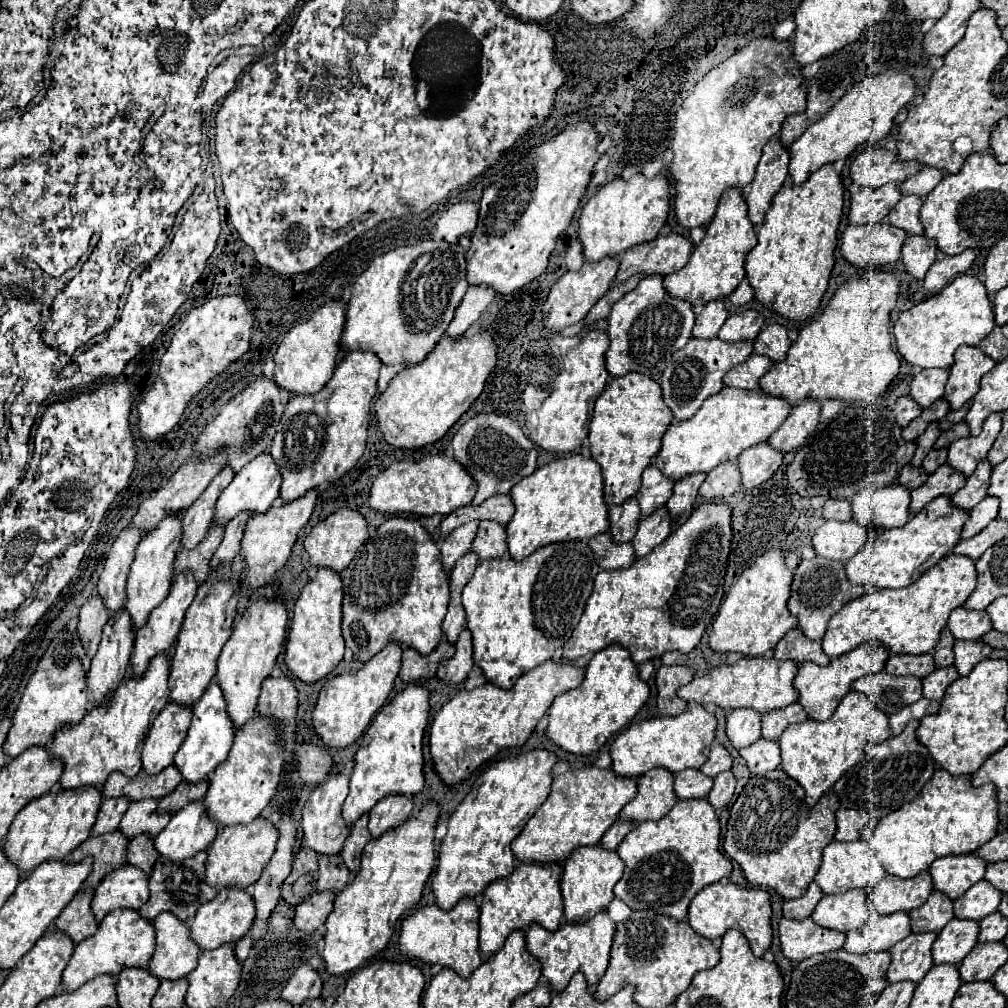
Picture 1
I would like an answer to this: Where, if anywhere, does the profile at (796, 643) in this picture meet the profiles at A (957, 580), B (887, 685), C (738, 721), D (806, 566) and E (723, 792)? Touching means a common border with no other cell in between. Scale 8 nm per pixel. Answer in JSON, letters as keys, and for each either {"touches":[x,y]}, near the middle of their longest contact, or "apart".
{"A":{"touches":[823,649]},"B":"apart","C":"apart","D":{"touches":[806,635]},"E":"apart"}

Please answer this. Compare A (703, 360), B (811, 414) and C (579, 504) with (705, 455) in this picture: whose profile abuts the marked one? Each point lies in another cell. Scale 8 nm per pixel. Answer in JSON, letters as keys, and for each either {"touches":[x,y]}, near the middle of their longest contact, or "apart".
{"A":{"touches":[699,406]},"B":{"touches":[781,424]},"C":"apart"}

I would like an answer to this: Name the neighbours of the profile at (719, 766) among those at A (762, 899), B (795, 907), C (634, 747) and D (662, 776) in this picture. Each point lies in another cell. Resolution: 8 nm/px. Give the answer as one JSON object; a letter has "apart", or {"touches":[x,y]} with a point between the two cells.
{"A":"apart","B":"apart","C":{"touches":[708,755]},"D":"apart"}

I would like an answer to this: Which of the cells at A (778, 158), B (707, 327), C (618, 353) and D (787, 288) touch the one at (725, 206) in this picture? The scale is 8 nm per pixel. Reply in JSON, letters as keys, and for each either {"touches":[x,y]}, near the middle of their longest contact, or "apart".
{"A":{"touches":[747,211]},"B":{"touches":[713,299]},"C":{"touches":[674,295]},"D":{"touches":[749,251]}}

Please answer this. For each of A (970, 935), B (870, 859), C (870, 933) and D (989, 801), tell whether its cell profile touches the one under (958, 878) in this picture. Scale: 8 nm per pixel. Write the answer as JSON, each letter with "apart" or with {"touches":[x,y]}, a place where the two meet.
{"A":"apart","B":"apart","C":"apart","D":{"touches":[950,854]}}

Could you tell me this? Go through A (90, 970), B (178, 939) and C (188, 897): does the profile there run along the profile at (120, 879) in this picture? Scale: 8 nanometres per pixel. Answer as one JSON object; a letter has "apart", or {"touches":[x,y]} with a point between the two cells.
{"A":{"touches":[116,909]},"B":"apart","C":{"touches":[149,891]}}

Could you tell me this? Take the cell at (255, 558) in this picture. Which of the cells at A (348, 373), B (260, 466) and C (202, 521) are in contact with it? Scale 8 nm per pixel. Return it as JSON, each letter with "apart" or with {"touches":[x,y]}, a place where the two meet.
{"A":{"touches":[300,495]},"B":{"touches":[262,512]},"C":"apart"}

